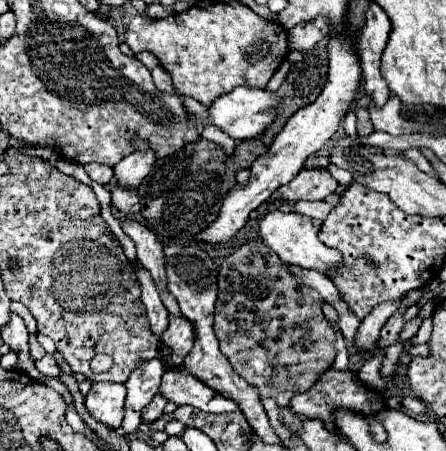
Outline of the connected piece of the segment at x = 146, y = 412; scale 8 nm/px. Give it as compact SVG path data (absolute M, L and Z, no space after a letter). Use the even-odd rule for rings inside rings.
M157 393L155 397L153 397L153 401L143 409L143 421L145 423L151 423L151 421L155 421L155 419L159 419L161 415L163 415L163 407L167 405L167 399L161 395L161 393Z

